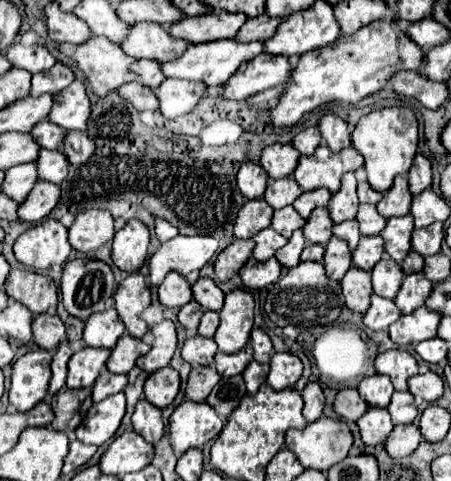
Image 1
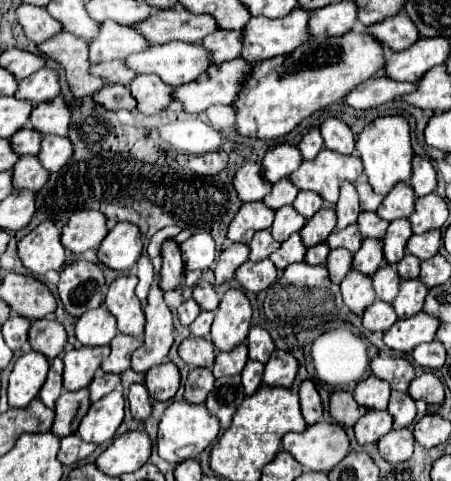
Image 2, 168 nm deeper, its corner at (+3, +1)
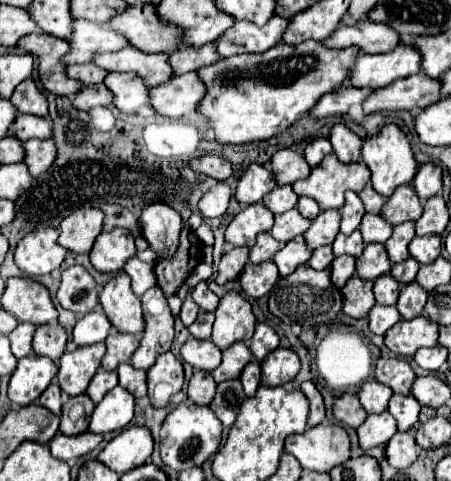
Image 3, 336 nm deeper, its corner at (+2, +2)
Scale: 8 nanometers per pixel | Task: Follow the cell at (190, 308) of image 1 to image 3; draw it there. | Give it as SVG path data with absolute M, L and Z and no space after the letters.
M187 296L185 300L183 300L183 306L181 306L181 314L179 314L179 318L181 318L181 322L185 324L185 326L189 326L195 318L197 318L197 314L199 314L199 306L193 302L193 298L191 296Z

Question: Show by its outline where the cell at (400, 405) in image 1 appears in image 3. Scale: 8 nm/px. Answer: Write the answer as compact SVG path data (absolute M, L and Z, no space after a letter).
M393 394L389 400L389 414L397 420L399 432L407 432L417 424L419 410L421 410L421 404L411 394L409 396Z

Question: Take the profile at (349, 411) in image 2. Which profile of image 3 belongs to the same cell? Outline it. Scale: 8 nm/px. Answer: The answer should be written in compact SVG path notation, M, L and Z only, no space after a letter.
M343 394L333 404L333 416L351 428L359 428L365 422L367 412L361 408L355 394Z

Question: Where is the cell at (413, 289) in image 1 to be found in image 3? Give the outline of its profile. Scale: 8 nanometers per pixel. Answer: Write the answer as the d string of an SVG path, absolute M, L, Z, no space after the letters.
M411 282L401 288L399 300L397 300L397 310L401 312L401 316L405 320L413 320L413 318L421 316L425 302L427 302L427 292L421 290L421 286L417 282Z

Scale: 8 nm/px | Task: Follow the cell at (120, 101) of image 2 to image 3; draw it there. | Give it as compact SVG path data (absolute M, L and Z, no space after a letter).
M103 84L83 86L83 90L73 98L73 106L79 110L91 110L97 106L113 106L113 94Z

